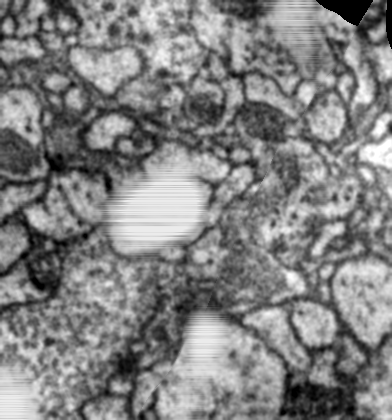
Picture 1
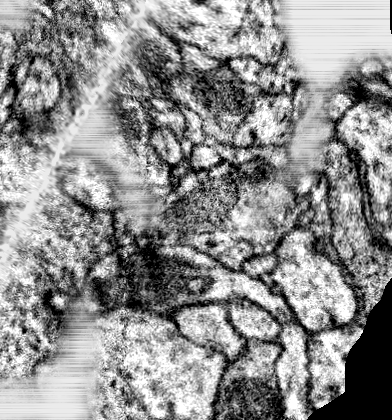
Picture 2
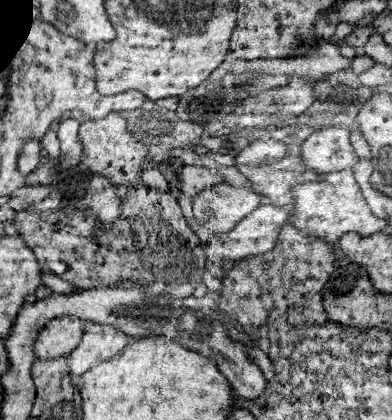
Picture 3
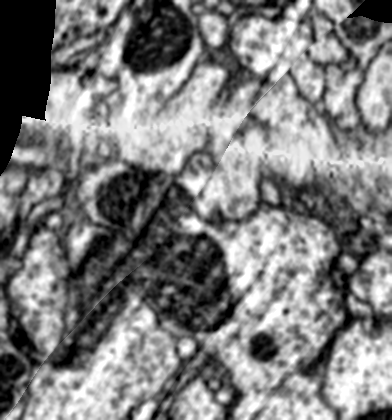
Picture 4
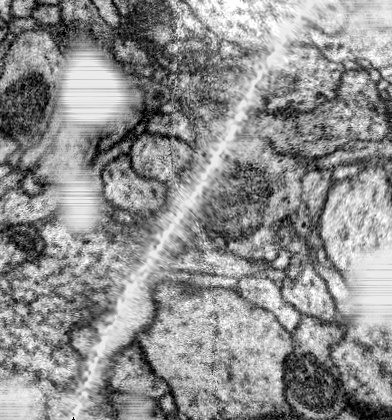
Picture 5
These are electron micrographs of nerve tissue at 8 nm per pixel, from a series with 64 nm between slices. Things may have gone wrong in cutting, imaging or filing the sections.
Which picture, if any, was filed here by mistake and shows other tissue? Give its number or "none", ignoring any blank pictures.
4

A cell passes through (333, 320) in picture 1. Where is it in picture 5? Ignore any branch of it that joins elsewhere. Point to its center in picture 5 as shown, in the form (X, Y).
(307, 292)

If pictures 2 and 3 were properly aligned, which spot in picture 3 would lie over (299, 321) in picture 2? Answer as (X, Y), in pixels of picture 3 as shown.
(10, 334)

